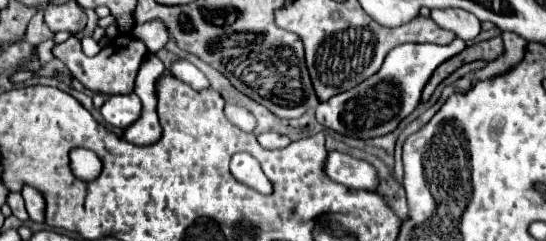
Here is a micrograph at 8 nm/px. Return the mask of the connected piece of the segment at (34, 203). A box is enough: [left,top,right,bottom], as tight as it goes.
[22,187,44,221]

